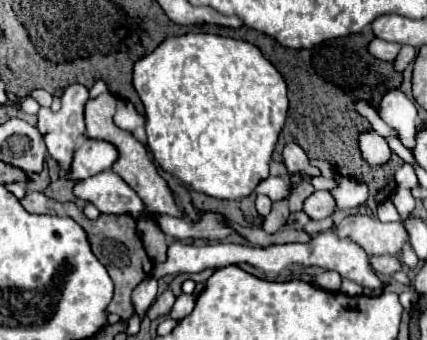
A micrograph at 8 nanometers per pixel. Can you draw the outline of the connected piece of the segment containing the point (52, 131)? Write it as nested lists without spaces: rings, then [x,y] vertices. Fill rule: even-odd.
[[[71,84],[61,96],[63,106],[59,112],[51,112],[49,108],[39,110],[39,132],[45,134],[47,150],[63,170],[71,164],[75,138],[85,130],[83,102],[87,102],[87,98],[89,88],[85,84]]]

